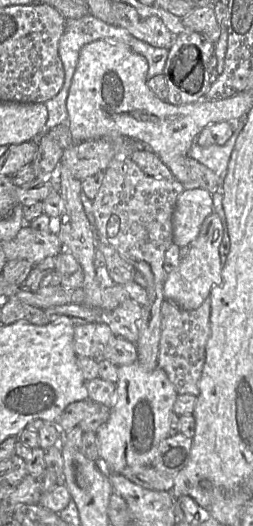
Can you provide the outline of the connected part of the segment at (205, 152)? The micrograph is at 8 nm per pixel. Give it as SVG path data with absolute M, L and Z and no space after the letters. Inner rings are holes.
M235 131L224 145L211 145L208 147L201 147L194 142L187 156L212 170L220 184L223 184L237 137Z

